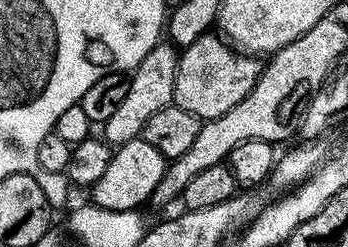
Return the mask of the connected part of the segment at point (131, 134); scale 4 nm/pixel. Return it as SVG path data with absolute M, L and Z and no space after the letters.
M157 43L148 52L146 59L142 59L142 63L138 63L138 67L131 70L128 77L126 99L122 99L122 104L114 110L114 115L110 115L110 119L102 122L103 140L113 147L124 145L127 141L137 140L143 134L146 123L158 111L173 104L172 96L174 95L177 60L177 50L171 44Z

